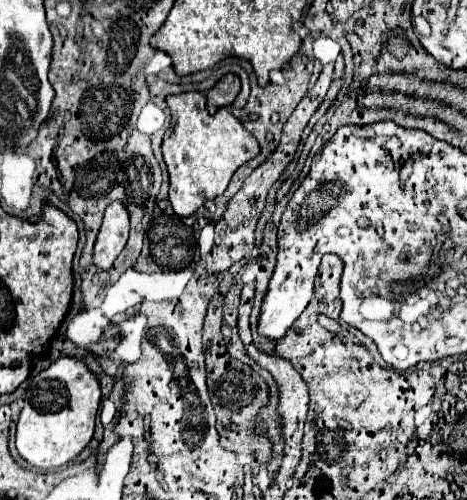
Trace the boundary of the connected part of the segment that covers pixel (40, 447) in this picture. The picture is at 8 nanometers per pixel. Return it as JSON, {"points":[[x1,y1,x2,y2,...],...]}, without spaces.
{"points":[[74,356,58,358,48,370,32,376,16,426,16,448,20,456,40,470,56,470,72,462,92,440,100,398,102,390,96,374,84,360]]}

